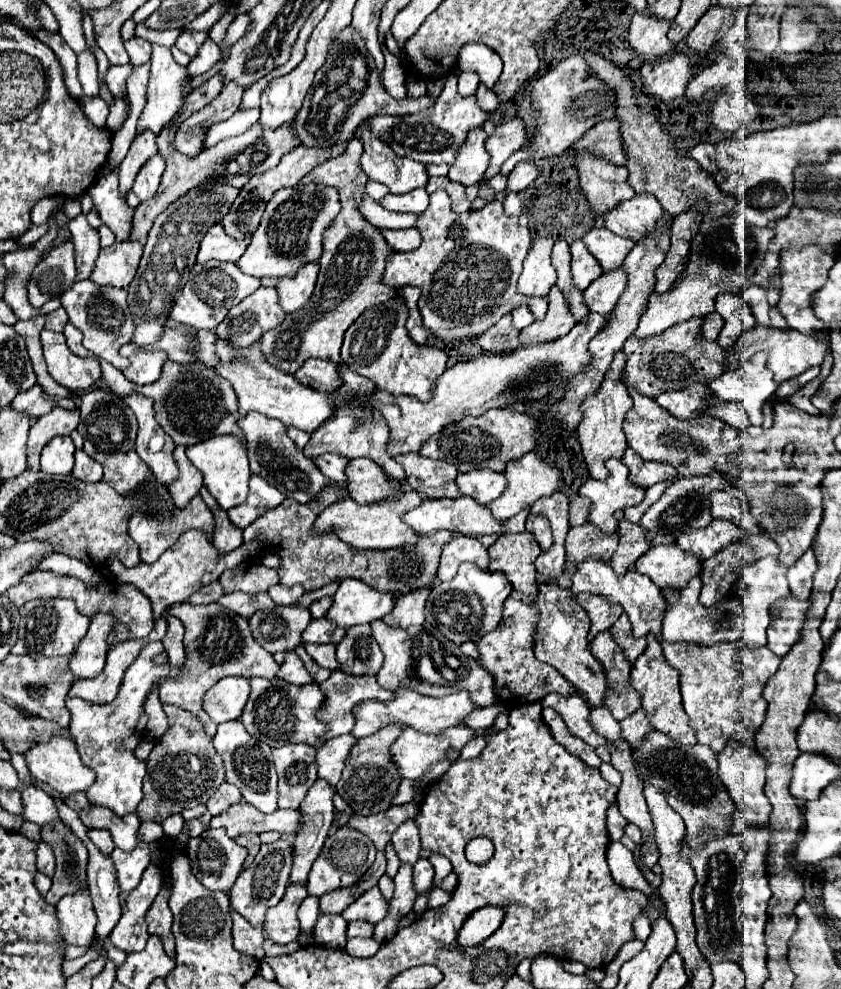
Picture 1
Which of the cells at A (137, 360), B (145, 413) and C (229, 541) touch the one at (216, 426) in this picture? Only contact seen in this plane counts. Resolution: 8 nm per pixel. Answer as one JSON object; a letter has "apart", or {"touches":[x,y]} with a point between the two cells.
{"A":{"touches":[147,383]},"B":{"touches":[155,415]},"C":"apart"}

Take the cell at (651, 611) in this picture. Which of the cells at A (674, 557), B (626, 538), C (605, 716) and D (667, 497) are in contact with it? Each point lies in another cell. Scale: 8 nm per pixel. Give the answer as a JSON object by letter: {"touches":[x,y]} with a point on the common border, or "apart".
{"A":{"touches":[649,578]},"B":{"touches":[615,569]},"C":"apart","D":"apart"}

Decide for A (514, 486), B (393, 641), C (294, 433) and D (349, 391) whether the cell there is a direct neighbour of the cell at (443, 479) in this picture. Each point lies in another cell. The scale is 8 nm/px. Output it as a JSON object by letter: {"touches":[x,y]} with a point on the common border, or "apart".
{"A":"apart","B":"apart","C":"apart","D":{"touches":[402,467]}}

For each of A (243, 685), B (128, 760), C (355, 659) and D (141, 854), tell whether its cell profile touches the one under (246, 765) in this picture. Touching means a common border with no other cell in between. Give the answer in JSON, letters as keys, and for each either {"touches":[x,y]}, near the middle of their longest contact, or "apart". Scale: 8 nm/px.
{"A":{"touches":[228,720]},"B":"apart","C":"apart","D":"apart"}

